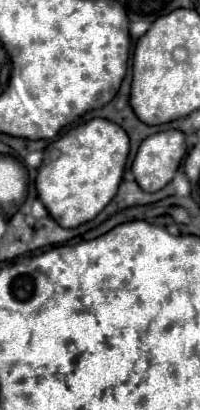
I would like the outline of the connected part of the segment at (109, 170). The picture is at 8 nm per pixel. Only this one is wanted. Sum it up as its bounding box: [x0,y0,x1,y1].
[35,119,129,227]

